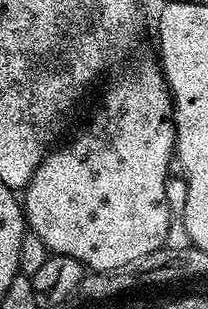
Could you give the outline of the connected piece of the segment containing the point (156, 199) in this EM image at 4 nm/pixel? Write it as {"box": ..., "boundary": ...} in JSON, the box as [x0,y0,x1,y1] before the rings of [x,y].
{"box":[22,61,176,272],"boundary":[[[155,61],[144,62],[141,66],[133,68],[129,74],[121,76],[117,82],[108,86],[100,107],[92,114],[92,119],[85,124],[84,130],[80,130],[65,146],[57,150],[49,149],[44,159],[38,164],[34,176],[22,191],[22,209],[27,229],[42,242],[48,252],[70,256],[78,260],[92,272],[101,270],[112,270],[125,267],[134,260],[142,260],[148,254],[161,249],[165,245],[168,236],[168,229],[174,219],[173,212],[168,207],[166,200],[166,188],[170,179],[168,169],[174,166],[174,155],[176,152],[176,123],[172,120],[172,93],[168,90],[168,81],[164,79],[164,72]]]}

